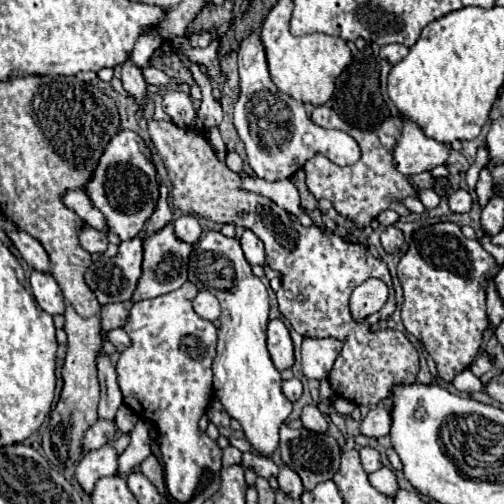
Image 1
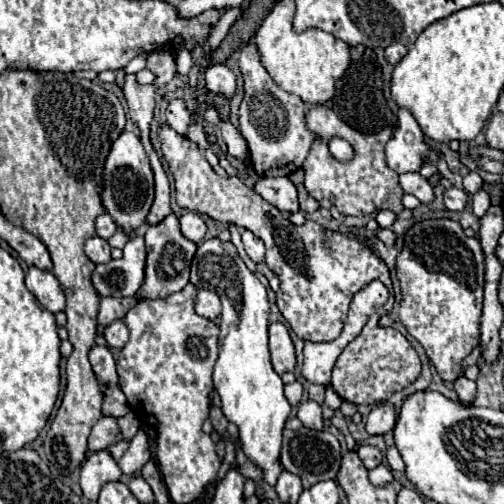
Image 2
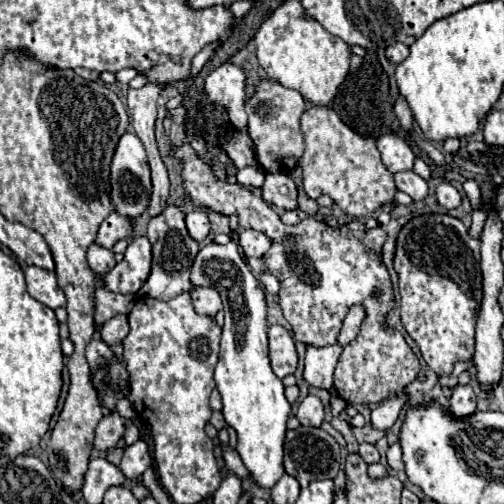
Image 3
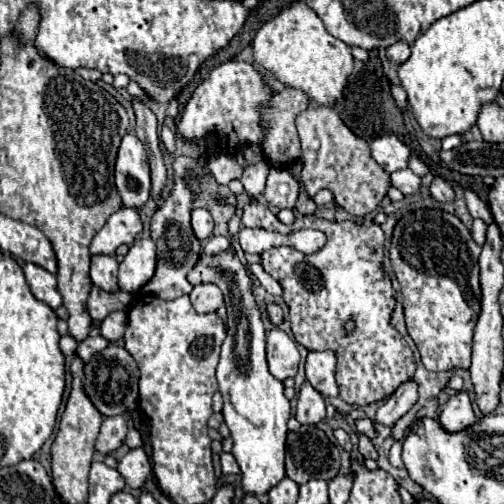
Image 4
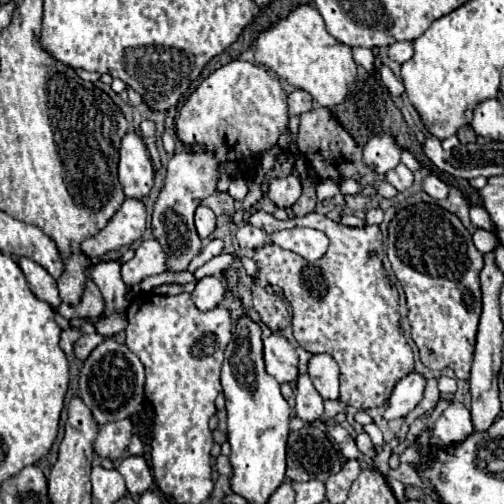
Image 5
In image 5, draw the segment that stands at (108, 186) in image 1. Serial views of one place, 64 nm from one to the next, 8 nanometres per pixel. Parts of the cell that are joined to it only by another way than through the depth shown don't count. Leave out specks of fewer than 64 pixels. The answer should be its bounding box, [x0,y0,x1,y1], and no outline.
[118,132,154,198]

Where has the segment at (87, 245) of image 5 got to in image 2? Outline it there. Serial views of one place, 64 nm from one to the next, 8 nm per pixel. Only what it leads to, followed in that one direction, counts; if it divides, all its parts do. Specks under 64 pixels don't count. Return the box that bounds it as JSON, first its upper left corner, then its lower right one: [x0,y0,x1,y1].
[96,214,122,240]

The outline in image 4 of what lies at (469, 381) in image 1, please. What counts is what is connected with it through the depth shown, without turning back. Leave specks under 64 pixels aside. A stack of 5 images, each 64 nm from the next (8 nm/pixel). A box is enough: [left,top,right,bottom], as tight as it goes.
[440,392,476,432]

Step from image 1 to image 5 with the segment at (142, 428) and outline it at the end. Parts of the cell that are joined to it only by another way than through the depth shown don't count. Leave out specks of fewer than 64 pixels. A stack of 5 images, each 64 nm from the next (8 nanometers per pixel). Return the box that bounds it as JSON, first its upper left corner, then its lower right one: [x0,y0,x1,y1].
[118,456,154,496]

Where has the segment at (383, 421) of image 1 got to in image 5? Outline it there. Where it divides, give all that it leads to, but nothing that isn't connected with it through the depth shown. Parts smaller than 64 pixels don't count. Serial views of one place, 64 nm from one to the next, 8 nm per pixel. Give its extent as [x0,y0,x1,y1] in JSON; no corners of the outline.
[384,370,426,420]

